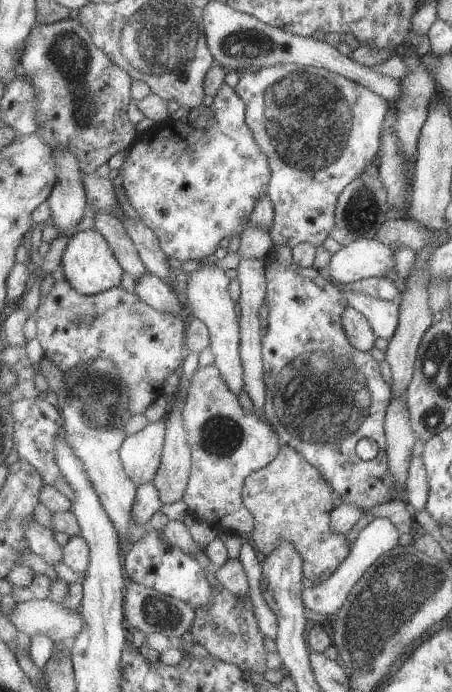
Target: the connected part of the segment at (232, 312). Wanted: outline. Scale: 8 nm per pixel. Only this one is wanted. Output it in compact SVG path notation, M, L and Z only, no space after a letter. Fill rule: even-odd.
M215 258L213 264L205 264L197 271L193 271L188 276L186 294L188 296L187 311L192 314L195 319L201 319L207 326L209 326L211 336L211 351L215 356L213 362L222 372L224 379L227 381L231 392L239 394L246 387L246 376L244 364L242 361L241 352L241 322L240 316L237 316L237 302L231 296L231 278L225 274L225 270L219 268L219 264L215 265Z

